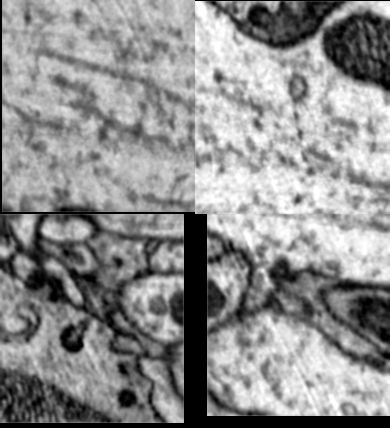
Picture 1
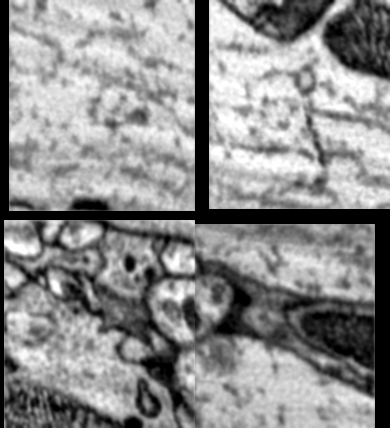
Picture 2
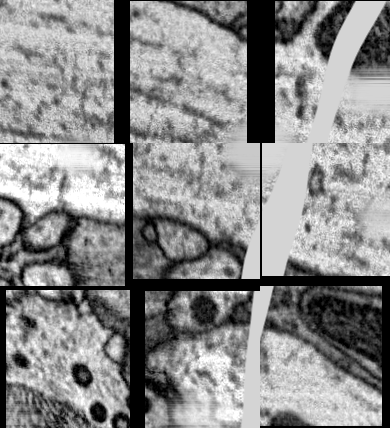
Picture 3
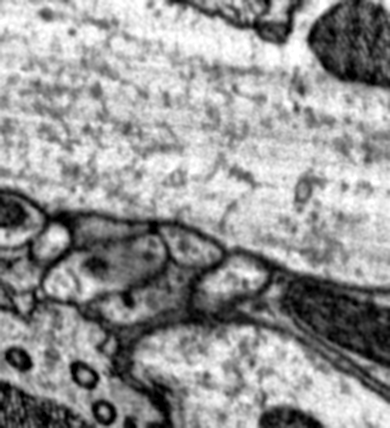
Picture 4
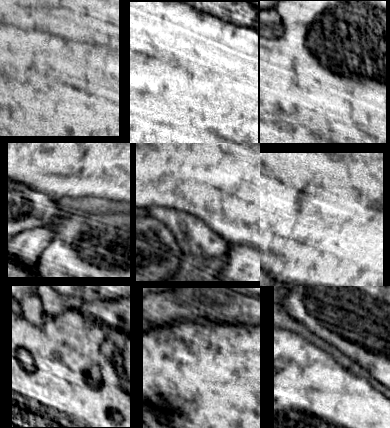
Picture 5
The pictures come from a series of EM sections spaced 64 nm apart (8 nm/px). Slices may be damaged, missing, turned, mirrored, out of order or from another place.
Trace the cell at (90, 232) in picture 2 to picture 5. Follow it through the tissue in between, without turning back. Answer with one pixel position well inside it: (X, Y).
(26, 246)

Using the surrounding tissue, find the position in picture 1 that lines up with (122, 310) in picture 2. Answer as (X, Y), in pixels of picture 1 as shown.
(106, 308)

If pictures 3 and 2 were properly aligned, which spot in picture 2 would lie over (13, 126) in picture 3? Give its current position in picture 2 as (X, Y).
(40, 127)

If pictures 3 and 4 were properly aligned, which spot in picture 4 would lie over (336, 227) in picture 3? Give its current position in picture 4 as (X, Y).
(326, 234)

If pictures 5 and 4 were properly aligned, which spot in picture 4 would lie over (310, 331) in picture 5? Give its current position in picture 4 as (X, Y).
(298, 330)

